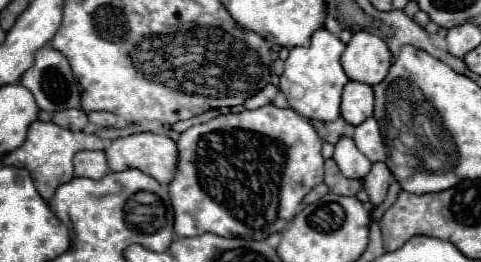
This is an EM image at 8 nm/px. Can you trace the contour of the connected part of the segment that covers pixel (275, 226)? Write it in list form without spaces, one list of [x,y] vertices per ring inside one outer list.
[[[273,103],[263,105],[255,111],[241,111],[241,113],[229,113],[229,115],[219,115],[207,123],[193,125],[185,133],[181,133],[177,141],[179,149],[179,167],[175,173],[175,179],[169,183],[169,199],[175,211],[175,235],[177,237],[193,237],[193,235],[203,235],[203,233],[215,233],[221,237],[245,237],[245,239],[267,239],[273,233],[283,231],[293,217],[297,215],[297,209],[301,205],[301,199],[319,183],[323,183],[323,157],[321,157],[321,139],[313,125],[297,115],[293,109],[279,109]]]

